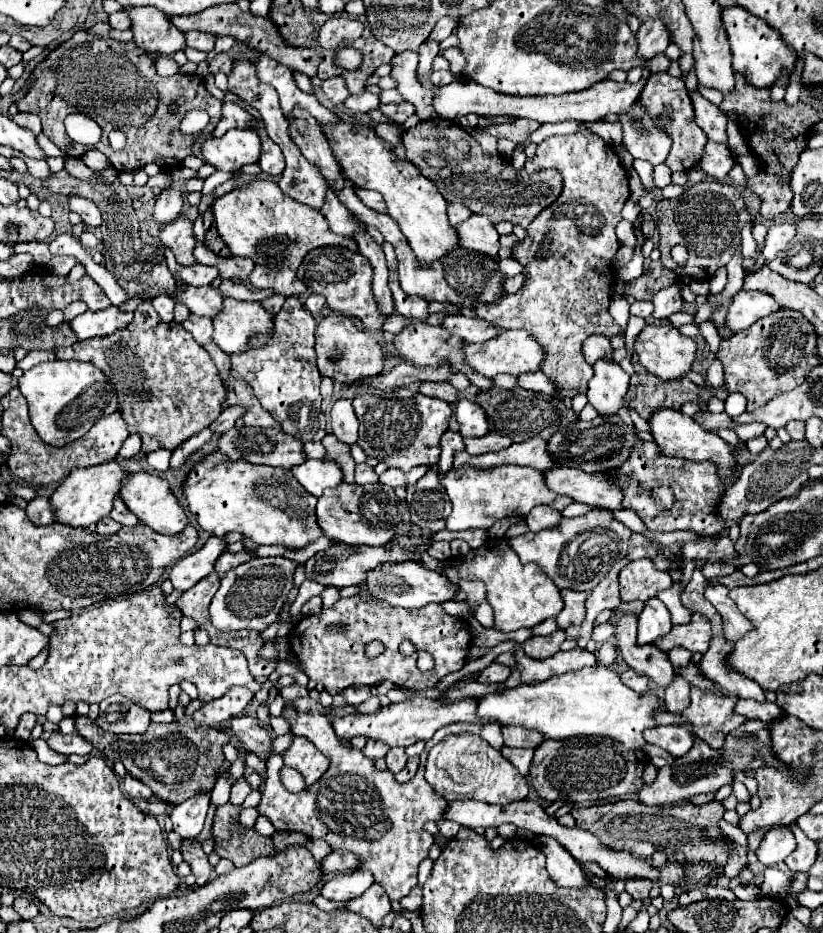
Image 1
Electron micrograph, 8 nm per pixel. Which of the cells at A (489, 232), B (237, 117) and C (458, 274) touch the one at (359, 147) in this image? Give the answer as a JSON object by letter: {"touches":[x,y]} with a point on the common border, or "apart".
{"A":{"touches":[457,236]},"B":"apart","C":{"touches":[412,249]}}

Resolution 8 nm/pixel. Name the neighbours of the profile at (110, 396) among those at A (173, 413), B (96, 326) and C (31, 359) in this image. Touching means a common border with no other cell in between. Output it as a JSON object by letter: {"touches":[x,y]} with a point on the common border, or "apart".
{"A":{"touches":[102,371]},"B":"apart","C":{"touches":[39,363]}}

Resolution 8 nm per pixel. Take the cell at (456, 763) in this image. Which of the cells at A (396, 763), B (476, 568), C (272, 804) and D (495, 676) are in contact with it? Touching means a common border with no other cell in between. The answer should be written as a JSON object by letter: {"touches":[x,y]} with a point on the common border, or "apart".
{"A":"apart","B":"apart","C":{"touches":[441,741]},"D":"apart"}

